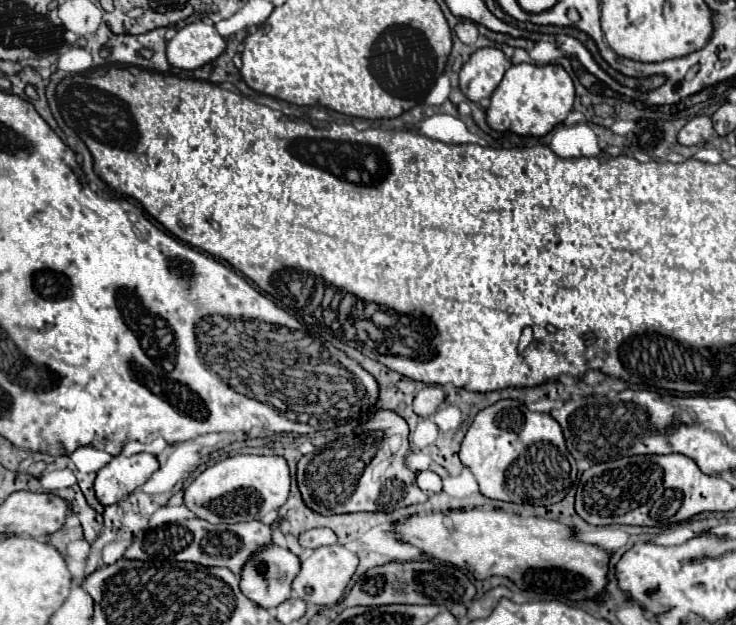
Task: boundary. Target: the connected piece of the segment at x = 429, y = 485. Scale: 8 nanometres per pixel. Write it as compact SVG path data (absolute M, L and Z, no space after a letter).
M421 471L421 473L417 475L417 483L419 483L419 487L421 487L423 491L427 491L427 493L439 493L441 487L443 487L441 477L439 477L437 473L433 473L433 471Z

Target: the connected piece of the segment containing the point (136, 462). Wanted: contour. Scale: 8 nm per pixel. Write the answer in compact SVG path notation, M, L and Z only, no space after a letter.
M137 453L131 457L117 455L97 473L97 499L101 503L117 503L135 491L135 487L141 487L157 469L159 461L151 453Z

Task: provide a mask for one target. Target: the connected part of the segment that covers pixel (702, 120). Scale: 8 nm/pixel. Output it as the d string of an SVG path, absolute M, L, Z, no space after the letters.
M699 115L699 117L693 117L677 135L679 143L681 145L701 145L705 143L713 133L713 125L711 125L711 119L707 115Z

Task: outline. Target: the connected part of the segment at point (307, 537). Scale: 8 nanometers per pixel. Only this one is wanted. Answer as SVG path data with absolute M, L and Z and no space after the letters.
M317 527L317 529L309 529L309 531L303 531L299 535L299 545L301 547L321 547L321 545L331 545L331 543L337 543L337 537L331 529L325 529L325 527Z

